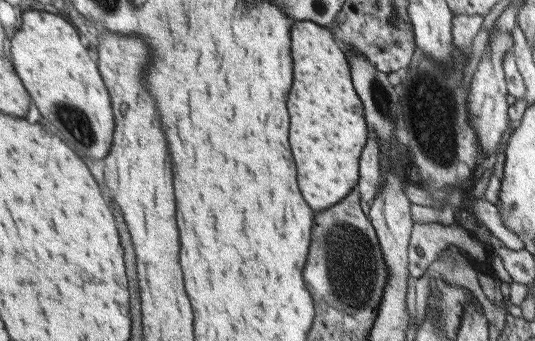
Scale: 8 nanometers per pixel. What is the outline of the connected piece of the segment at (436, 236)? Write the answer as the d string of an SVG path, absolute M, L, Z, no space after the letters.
M416 222L416 232L412 232L412 248L408 248L409 274L416 279L420 277L448 245L460 248L471 261L487 262L491 267L491 252L456 222L447 226L437 222Z

